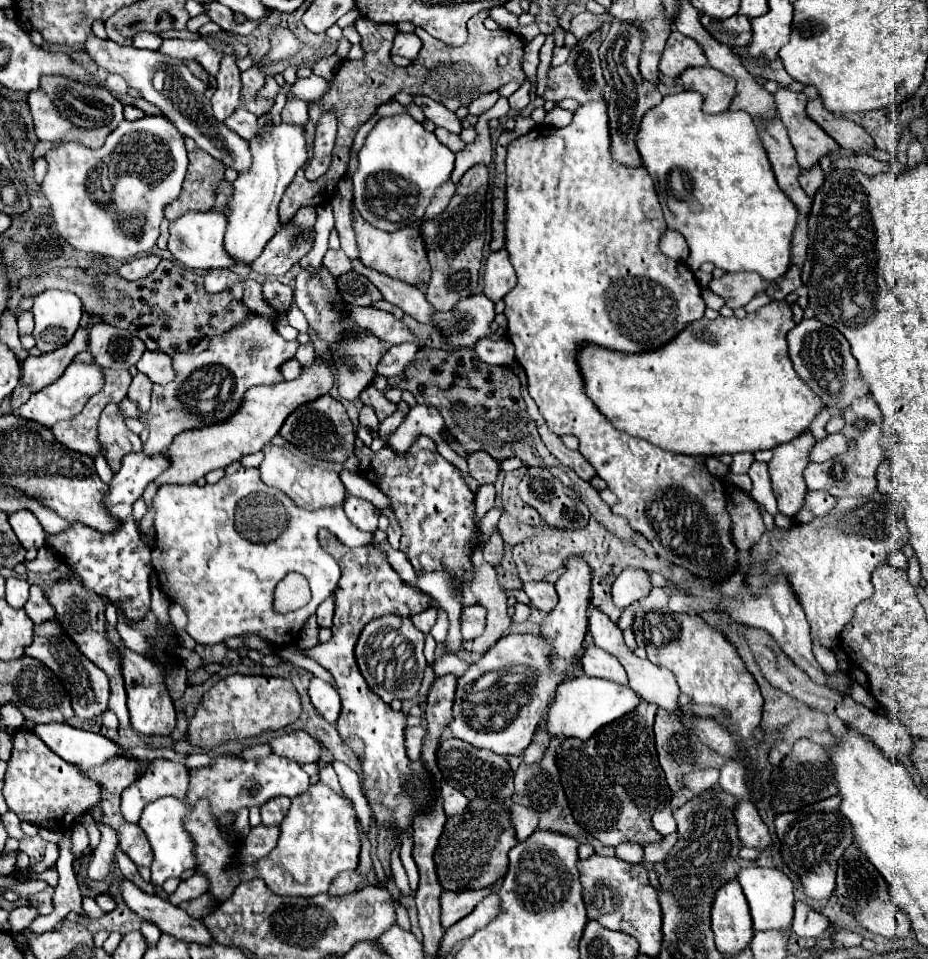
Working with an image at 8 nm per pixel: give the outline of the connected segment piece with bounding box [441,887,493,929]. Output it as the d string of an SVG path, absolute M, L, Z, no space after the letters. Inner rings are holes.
M481 889L481 891L461 891L461 893L441 893L441 927L449 929L455 925L459 919L469 915L479 901L487 897L487 893L493 893L491 889Z

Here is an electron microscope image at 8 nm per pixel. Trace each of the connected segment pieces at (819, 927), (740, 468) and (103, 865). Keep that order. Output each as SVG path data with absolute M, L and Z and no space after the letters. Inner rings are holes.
M797 901L795 903L795 917L793 917L793 933L807 939L807 937L821 937L829 929L829 919L821 913L813 911L809 905Z
M737 453L737 455L733 455L731 471L733 471L735 475L743 475L743 473L749 471L749 467L751 467L753 461L755 461L755 459L753 459L753 453Z
M96 822L101 832L99 847L91 853L91 861L87 865L87 879L91 881L107 881L115 875L115 851L119 847L119 839L111 825Z

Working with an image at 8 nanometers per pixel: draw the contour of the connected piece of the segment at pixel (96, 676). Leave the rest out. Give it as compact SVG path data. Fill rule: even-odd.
M55 619L35 625L33 643L27 645L25 653L39 659L41 663L45 663L63 681L63 685L71 697L73 711L79 719L93 719L93 717L101 715L103 711L107 711L107 699L109 699L107 675L99 667L95 667L95 663L87 661L87 657L83 657L79 653L79 647L75 645L75 641L71 641L71 637L67 637L67 633L63 633L63 627Z

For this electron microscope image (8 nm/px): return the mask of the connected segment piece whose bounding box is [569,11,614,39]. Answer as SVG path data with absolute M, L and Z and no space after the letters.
M584 11L573 18L569 30L577 39L581 39L601 29L603 23L611 23L613 20L614 17L609 13L596 15L589 11Z

